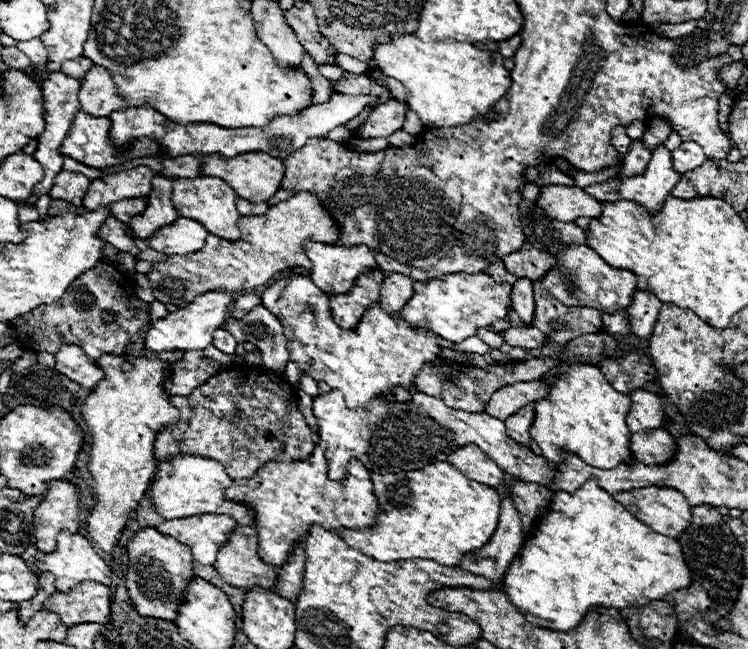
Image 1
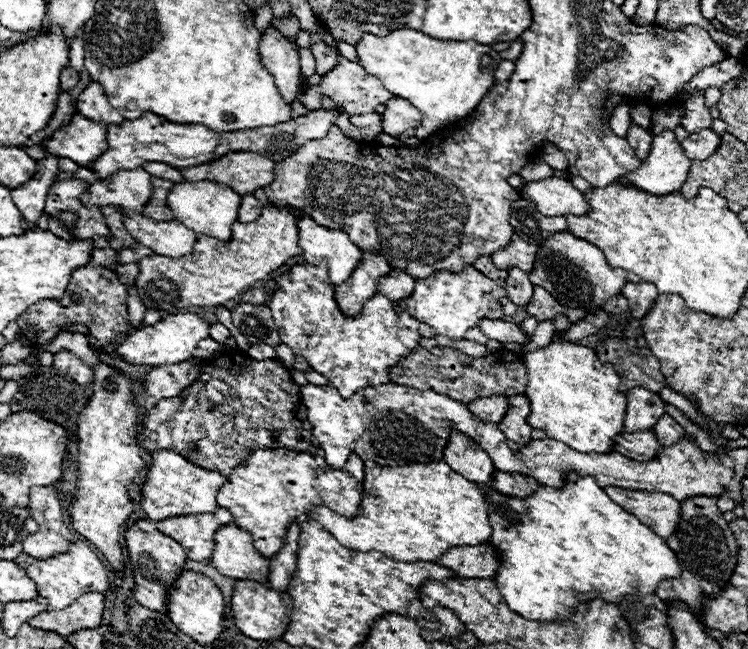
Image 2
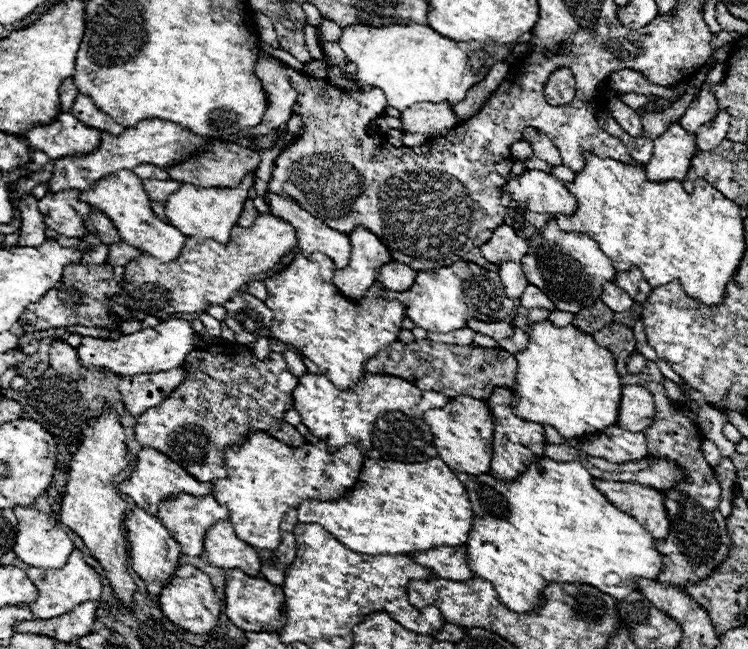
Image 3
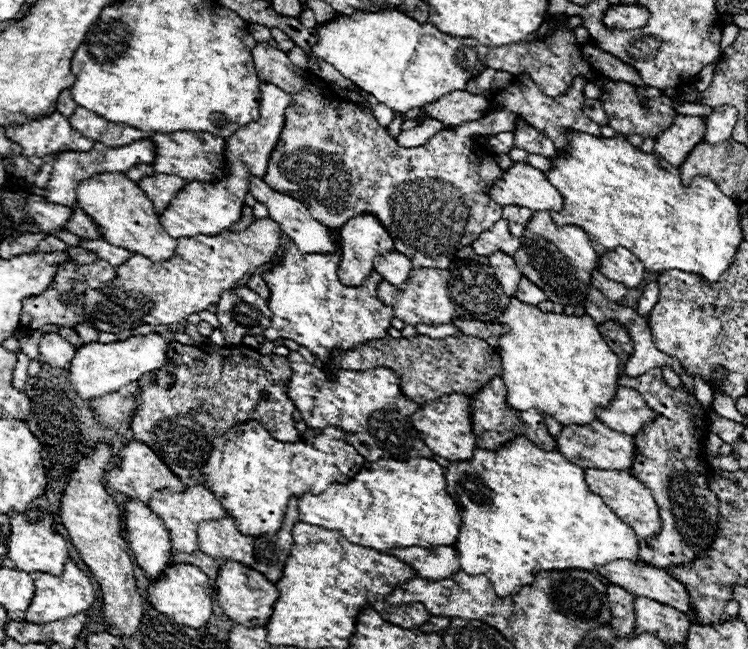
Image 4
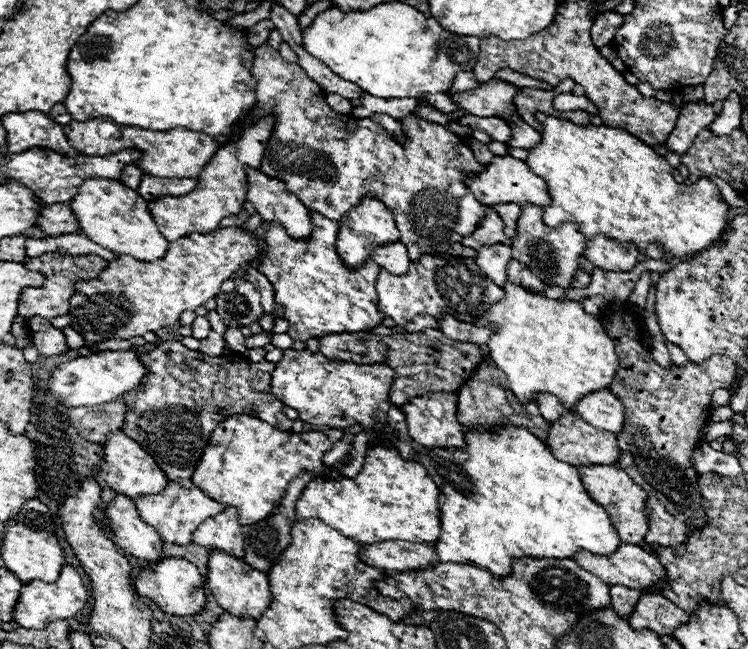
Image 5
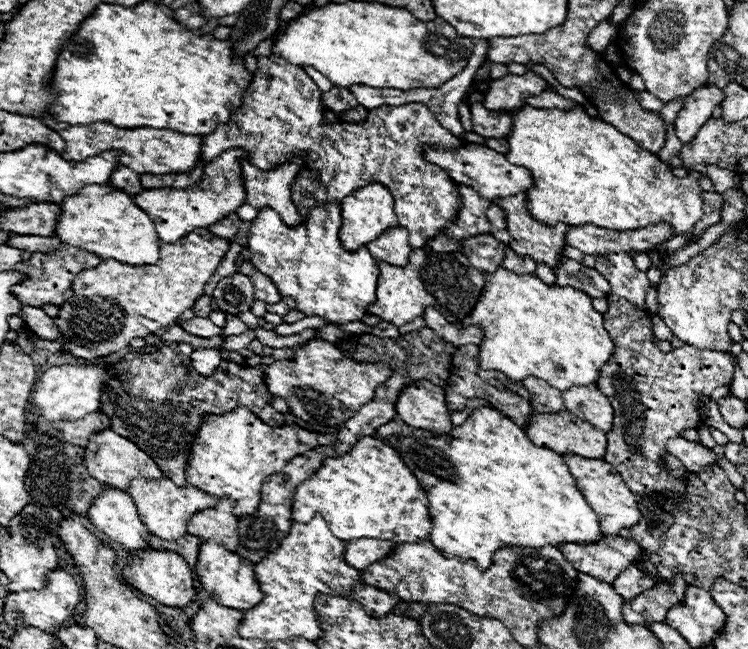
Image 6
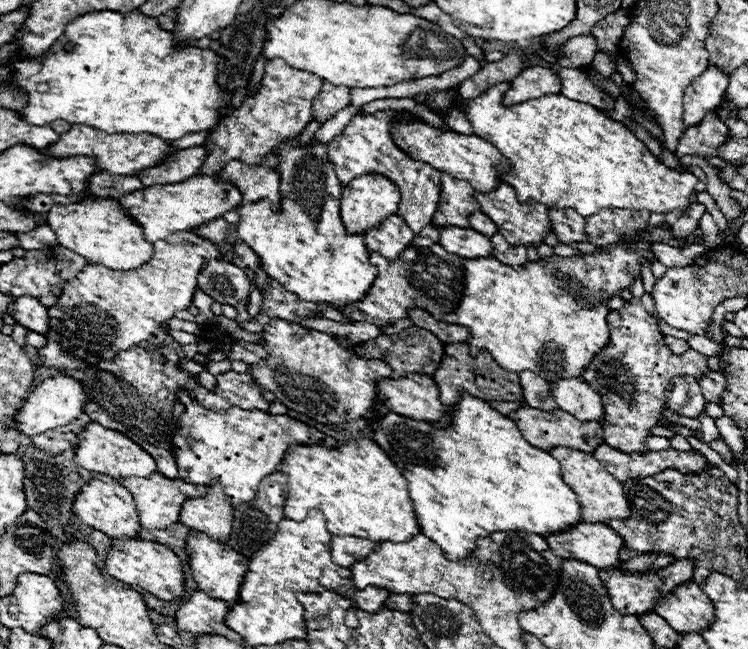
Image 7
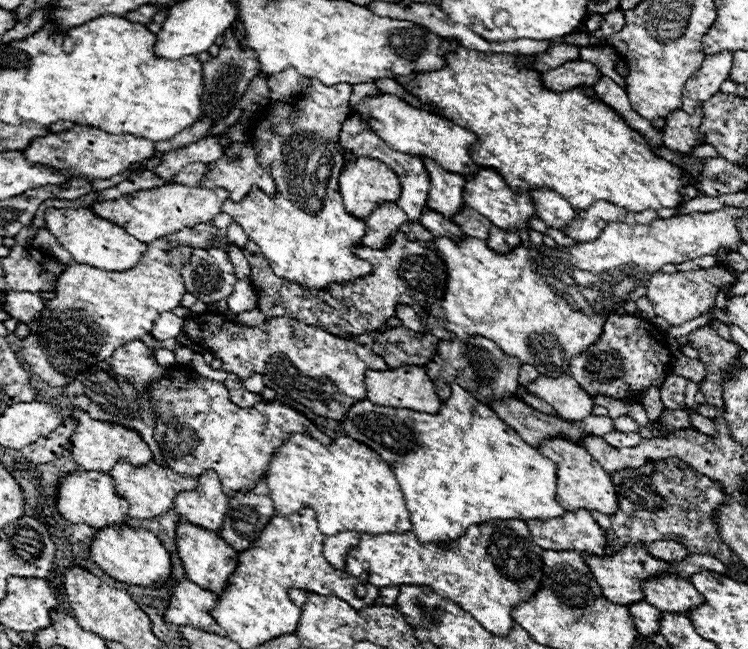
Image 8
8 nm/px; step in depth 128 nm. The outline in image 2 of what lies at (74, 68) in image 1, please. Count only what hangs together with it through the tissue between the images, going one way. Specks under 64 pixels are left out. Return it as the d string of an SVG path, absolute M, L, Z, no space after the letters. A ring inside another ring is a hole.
M64 68L62 72L60 72L60 80L62 80L62 90L70 90L70 88L74 88L76 84L78 84L78 80L80 80L80 76L78 76L78 72L74 70L74 68Z

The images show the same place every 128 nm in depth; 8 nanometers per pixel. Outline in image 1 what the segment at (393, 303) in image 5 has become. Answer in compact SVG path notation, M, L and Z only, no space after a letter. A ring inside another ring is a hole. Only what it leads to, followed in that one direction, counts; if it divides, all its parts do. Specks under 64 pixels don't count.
M442 274L426 284L414 282L414 296L402 310L402 320L412 326L424 326L450 342L462 342L476 334L478 328L506 318L510 312L510 284L498 284L488 274Z

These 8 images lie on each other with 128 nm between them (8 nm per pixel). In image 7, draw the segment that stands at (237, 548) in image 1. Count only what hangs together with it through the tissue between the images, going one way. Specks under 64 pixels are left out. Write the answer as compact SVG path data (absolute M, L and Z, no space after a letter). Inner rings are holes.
M220 484L208 486L208 496L188 500L180 512L180 522L192 530L204 532L216 542L226 544L232 534L232 506Z

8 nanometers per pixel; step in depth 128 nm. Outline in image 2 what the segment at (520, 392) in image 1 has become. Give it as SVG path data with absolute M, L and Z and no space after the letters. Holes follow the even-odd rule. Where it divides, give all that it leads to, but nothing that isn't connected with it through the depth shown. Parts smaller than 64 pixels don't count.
M488 396L488 398L478 398L468 404L470 412L478 416L484 422L502 422L508 410L508 398L506 396Z

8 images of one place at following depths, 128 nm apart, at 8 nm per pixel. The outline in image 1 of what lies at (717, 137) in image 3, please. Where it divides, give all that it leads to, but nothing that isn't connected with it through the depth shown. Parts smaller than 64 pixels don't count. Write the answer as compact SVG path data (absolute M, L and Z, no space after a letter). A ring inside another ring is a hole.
M682 142L676 150L672 150L672 166L678 174L698 168L704 160L708 160L708 156L696 142Z

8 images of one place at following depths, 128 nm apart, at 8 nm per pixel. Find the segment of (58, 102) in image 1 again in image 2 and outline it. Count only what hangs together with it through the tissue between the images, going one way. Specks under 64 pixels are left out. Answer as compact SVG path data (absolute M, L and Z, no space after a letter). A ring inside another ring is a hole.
M46 152L46 158L38 160L38 172L32 178L32 182L12 190L12 200L16 208L22 212L22 216L28 220L28 226L36 226L36 220L44 212L46 194L54 184L54 178L58 172L60 172L58 158Z

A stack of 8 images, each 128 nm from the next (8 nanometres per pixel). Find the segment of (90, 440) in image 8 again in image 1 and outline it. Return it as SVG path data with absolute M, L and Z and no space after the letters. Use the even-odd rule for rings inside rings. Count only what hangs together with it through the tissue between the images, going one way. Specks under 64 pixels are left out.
M176 456L168 462L160 462L152 480L152 500L158 512L172 518L188 518L200 514L226 514L236 520L240 526L254 526L256 514L242 502L226 500L226 488L232 484L232 478L226 474L226 468L218 460L196 458L196 456Z

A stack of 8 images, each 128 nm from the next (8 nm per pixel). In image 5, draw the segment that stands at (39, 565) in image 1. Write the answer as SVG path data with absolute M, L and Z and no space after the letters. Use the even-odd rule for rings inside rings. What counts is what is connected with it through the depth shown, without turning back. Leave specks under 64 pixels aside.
M66 564L62 568L58 580L52 582L52 584L46 584L42 580L32 580L32 582L24 584L24 588L20 592L20 604L16 604L14 616L16 616L18 626L42 630L56 620L74 618L84 608L86 602L88 602L88 588L86 588L82 576L78 574L78 570L74 566Z

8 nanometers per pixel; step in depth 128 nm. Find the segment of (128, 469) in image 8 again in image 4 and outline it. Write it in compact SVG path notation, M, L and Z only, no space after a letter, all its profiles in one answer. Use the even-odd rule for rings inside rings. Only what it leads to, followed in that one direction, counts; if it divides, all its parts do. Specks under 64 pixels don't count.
M192 486L184 492L170 492L170 490L164 490L164 492L156 492L156 496L152 498L152 504L148 504L152 512L156 512L166 530L170 532L170 540L172 540L172 546L178 550L178 552L186 552L186 554L192 554L198 550L198 526L200 522L206 522L206 520L218 520L218 518L226 518L226 510L222 508L222 504L218 502L218 498L206 488L206 486Z

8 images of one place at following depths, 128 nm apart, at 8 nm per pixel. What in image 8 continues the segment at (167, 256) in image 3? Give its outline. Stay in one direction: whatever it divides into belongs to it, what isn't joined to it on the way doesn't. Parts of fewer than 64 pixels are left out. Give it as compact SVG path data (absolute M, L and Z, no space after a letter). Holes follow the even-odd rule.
M50 208L46 210L46 228L56 236L56 240L72 254L80 264L88 264L100 270L124 272L134 268L146 252L146 244L140 244L124 228L96 216L88 208Z

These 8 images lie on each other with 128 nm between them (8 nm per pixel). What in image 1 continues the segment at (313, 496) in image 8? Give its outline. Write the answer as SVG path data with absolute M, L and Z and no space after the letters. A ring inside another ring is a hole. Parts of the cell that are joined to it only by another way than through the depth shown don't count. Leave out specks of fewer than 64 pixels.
M450 462L430 464L424 472L392 476L370 472L370 478L380 504L378 524L368 530L342 530L338 534L352 548L378 562L422 558L456 568L466 554L480 550L498 526L500 494L486 484L468 480Z

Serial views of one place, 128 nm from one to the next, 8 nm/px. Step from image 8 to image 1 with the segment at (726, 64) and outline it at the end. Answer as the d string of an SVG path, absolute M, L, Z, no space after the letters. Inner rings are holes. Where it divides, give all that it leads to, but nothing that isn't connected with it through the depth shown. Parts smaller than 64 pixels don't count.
M662 144L656 146L652 150L652 158L648 162L648 168L644 170L644 174L640 176L632 176L628 180L616 180L616 178L610 178L602 184L592 184L592 186L586 186L584 192L588 192L590 196L596 196L596 200L604 200L604 202L612 202L612 200L632 200L640 206L646 208L648 214L658 214L666 202L666 198L670 196L670 190L680 182L680 174L674 172L672 168L672 158L670 158L670 150L666 150ZM614 194L622 196L622 198L614 198Z

